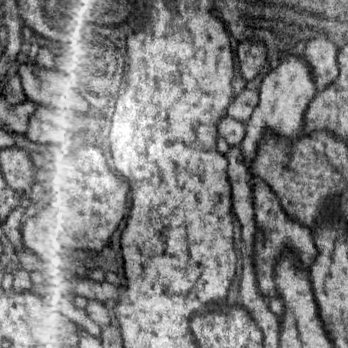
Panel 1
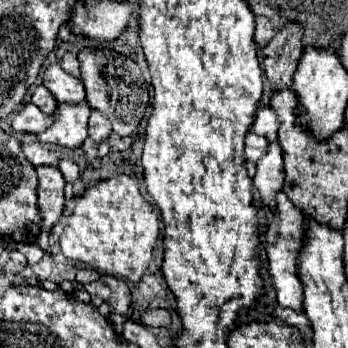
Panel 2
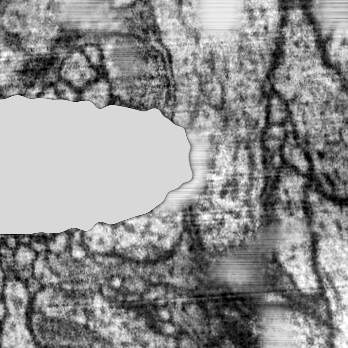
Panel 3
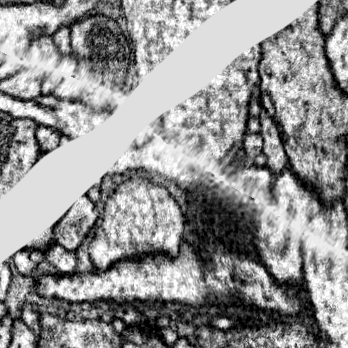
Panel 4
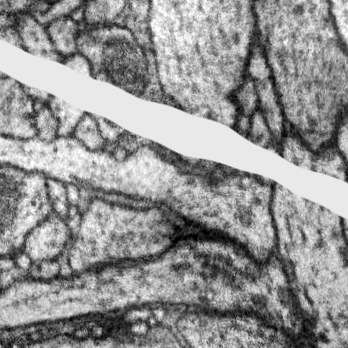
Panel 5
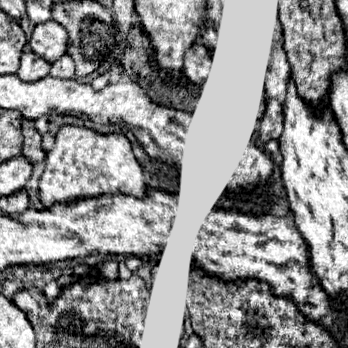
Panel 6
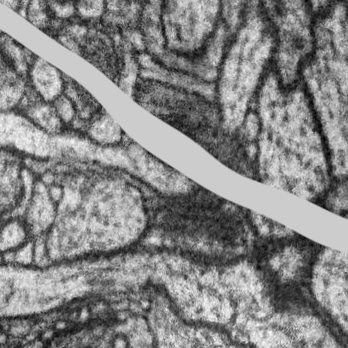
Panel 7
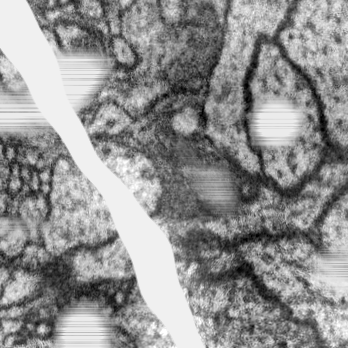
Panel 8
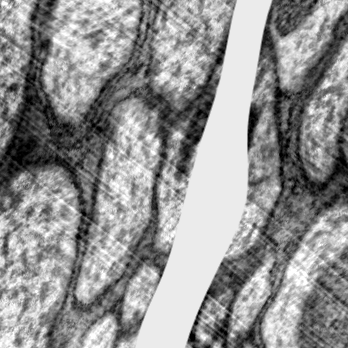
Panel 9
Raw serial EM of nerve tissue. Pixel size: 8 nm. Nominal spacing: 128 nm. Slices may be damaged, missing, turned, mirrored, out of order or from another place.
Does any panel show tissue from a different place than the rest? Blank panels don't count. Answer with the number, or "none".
9

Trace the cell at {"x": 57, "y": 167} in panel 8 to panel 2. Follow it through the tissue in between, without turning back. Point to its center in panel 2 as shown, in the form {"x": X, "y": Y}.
{"x": 113, "y": 229}

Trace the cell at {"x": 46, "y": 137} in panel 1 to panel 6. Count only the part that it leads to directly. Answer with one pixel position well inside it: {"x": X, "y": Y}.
{"x": 49, "y": 41}

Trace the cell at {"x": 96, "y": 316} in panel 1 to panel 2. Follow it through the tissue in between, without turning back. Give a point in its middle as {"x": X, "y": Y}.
{"x": 136, "y": 334}

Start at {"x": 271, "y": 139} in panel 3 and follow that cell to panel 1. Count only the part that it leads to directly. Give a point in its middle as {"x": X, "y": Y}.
{"x": 233, "y": 133}

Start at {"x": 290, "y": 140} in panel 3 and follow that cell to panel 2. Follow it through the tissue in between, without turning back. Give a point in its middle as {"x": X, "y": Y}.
{"x": 270, "y": 179}

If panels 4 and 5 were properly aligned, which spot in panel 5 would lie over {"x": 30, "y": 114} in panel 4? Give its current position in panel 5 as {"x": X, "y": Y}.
{"x": 33, "y": 166}

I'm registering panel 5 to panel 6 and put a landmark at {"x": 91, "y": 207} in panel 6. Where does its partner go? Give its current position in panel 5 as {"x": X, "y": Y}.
{"x": 119, "y": 267}

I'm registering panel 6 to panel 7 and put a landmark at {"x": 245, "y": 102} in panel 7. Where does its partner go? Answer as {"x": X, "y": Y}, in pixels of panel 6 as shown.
{"x": 270, "y": 88}

